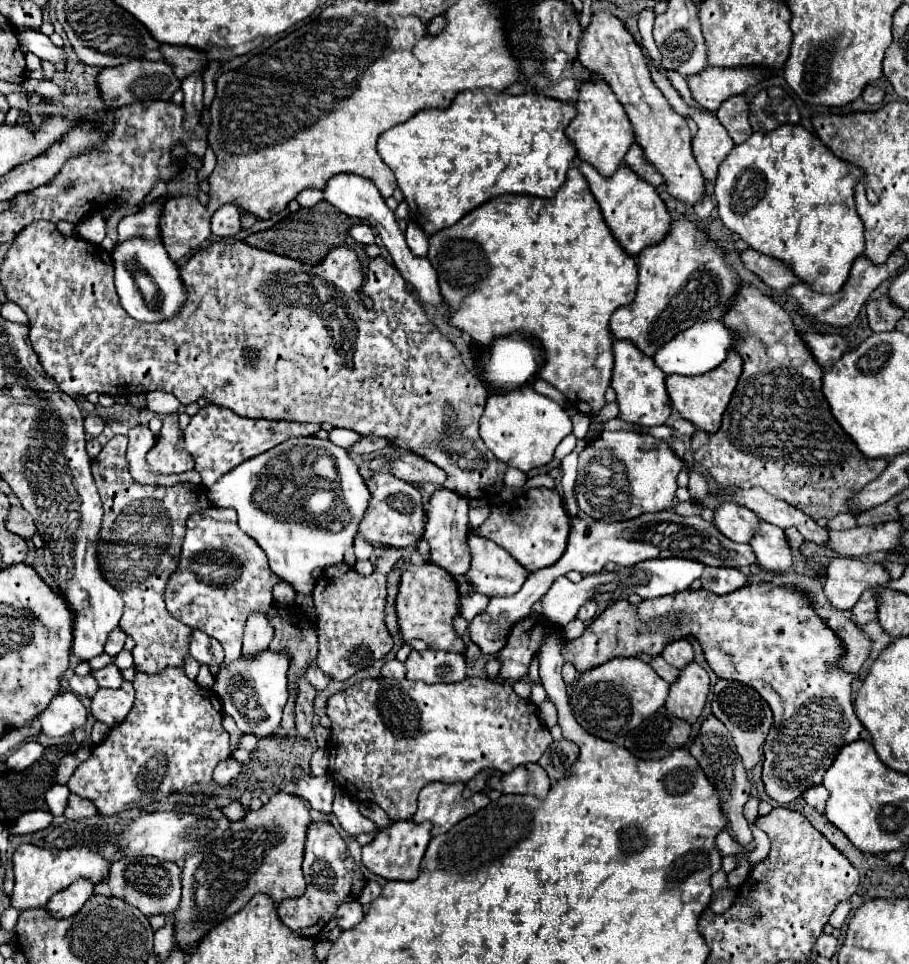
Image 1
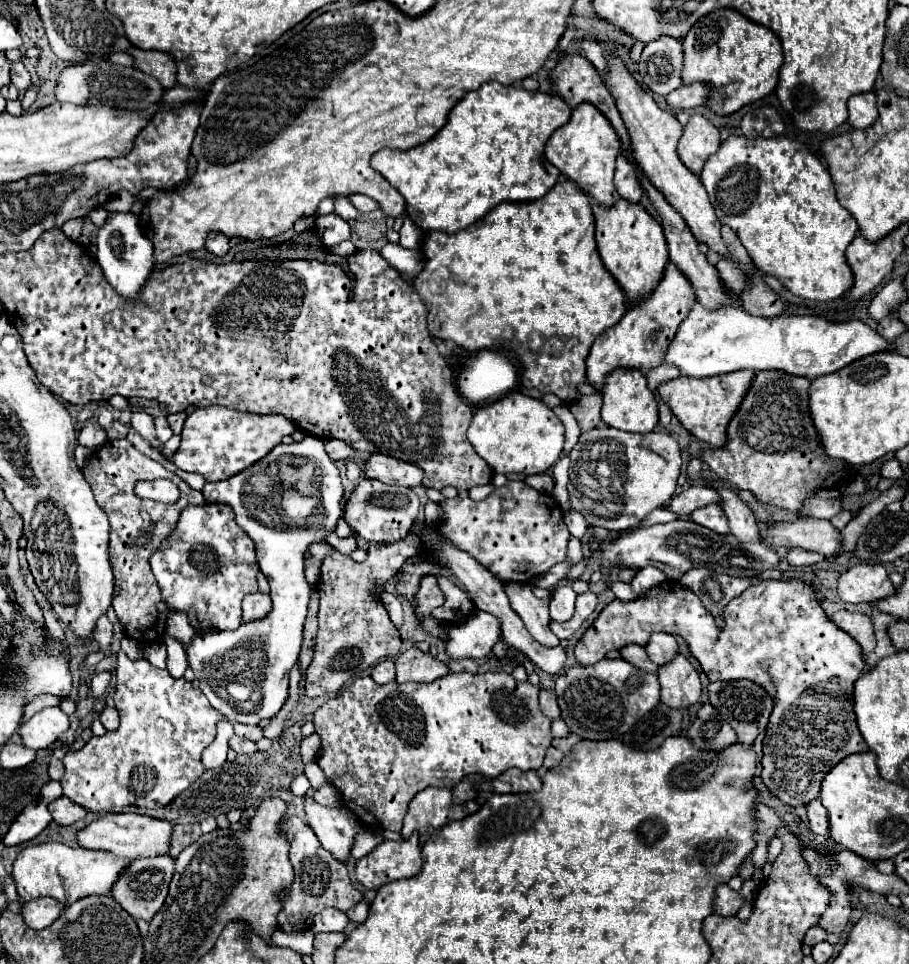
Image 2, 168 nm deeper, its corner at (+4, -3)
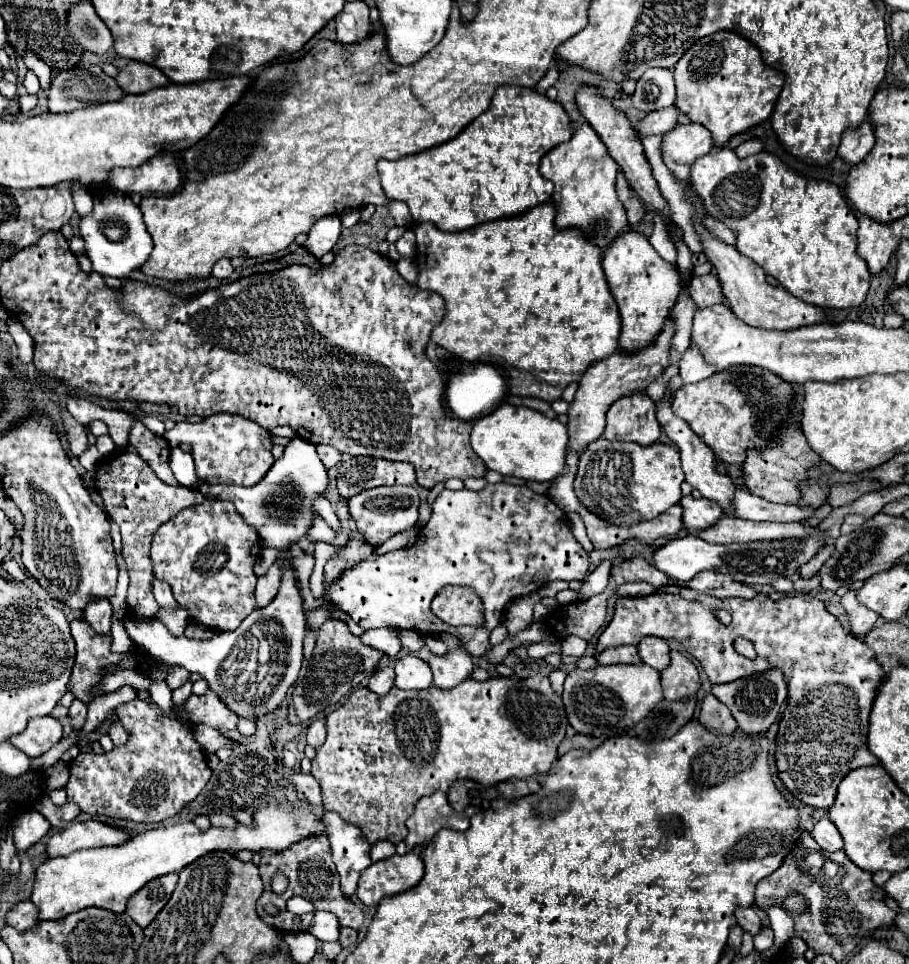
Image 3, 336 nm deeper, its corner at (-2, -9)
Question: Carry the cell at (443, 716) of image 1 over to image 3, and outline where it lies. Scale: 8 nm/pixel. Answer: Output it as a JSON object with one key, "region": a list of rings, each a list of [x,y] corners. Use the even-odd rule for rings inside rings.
{"region":[[[533,676],[533,678],[517,678],[511,680],[511,678],[489,678],[485,682],[477,682],[473,678],[467,678],[463,680],[461,684],[457,684],[455,688],[451,690],[439,690],[439,688],[429,688],[429,690],[399,690],[399,688],[391,688],[385,696],[379,696],[375,692],[371,692],[369,688],[359,688],[355,690],[349,700],[337,708],[335,712],[331,712],[327,718],[327,740],[323,746],[317,748],[317,756],[313,758],[313,768],[311,768],[311,774],[315,776],[315,780],[319,782],[319,786],[323,788],[323,806],[325,810],[335,810],[341,814],[343,820],[351,822],[351,824],[357,824],[361,826],[365,838],[369,844],[377,842],[377,840],[389,840],[393,844],[401,842],[405,836],[407,836],[407,828],[405,828],[405,820],[413,814],[415,810],[415,804],[423,798],[423,796],[429,796],[437,790],[441,792],[447,792],[451,788],[453,782],[457,780],[477,780],[485,786],[491,786],[491,784],[497,784],[497,782],[503,782],[503,780],[509,780],[509,778],[529,778],[529,776],[535,776],[535,774],[543,774],[551,768],[551,764],[555,762],[555,756],[557,756],[557,746],[559,742],[565,738],[565,728],[567,728],[567,716],[565,716],[565,708],[561,704],[561,698],[553,694],[551,690],[551,684],[549,684],[549,678],[541,678],[541,676]]]}

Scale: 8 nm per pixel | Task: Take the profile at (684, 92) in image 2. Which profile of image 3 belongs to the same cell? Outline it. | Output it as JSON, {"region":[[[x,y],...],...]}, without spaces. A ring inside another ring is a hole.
{"region":[[[671,106],[671,108],[661,108],[655,112],[649,112],[637,126],[637,132],[643,134],[665,134],[671,128],[677,126],[677,118],[679,118],[679,108]]]}

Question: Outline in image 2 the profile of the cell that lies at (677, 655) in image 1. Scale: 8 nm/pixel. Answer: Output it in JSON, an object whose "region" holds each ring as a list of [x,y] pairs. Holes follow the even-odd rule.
{"region":[[[655,632],[655,634],[651,634],[649,642],[645,644],[645,652],[651,662],[661,666],[661,664],[673,660],[673,654],[677,654],[677,642],[669,634]]]}

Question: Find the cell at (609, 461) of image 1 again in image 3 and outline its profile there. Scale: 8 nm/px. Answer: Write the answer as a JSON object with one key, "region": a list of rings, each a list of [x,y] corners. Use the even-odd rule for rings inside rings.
{"region":[[[597,438],[593,440],[585,452],[579,456],[579,470],[575,476],[575,496],[579,496],[579,502],[589,512],[595,512],[601,520],[607,520],[609,524],[615,526],[633,526],[643,520],[653,520],[655,516],[663,514],[667,508],[675,506],[681,500],[681,482],[685,480],[683,470],[681,470],[681,460],[679,460],[679,450],[655,442],[651,446],[641,446],[635,442],[611,442],[607,438]]]}

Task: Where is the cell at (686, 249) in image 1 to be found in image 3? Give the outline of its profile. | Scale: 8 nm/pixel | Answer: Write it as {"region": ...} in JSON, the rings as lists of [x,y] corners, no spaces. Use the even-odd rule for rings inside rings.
{"region":[[[669,316],[663,324],[663,330],[657,334],[657,338],[635,352],[625,352],[625,350],[615,350],[611,356],[597,360],[587,368],[579,382],[579,390],[575,394],[573,404],[569,406],[569,448],[567,450],[577,450],[583,452],[585,446],[593,440],[597,440],[603,434],[605,428],[605,414],[609,406],[629,394],[643,392],[655,378],[663,374],[663,370],[669,366],[669,354],[671,354],[671,342],[675,336],[675,320]]]}

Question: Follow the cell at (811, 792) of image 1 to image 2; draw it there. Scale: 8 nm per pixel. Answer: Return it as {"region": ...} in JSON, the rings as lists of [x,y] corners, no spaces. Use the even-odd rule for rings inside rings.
{"region":[[[813,800],[807,804],[807,816],[809,816],[809,826],[815,834],[827,836],[829,834],[829,820],[827,820],[827,810],[819,800]]]}

